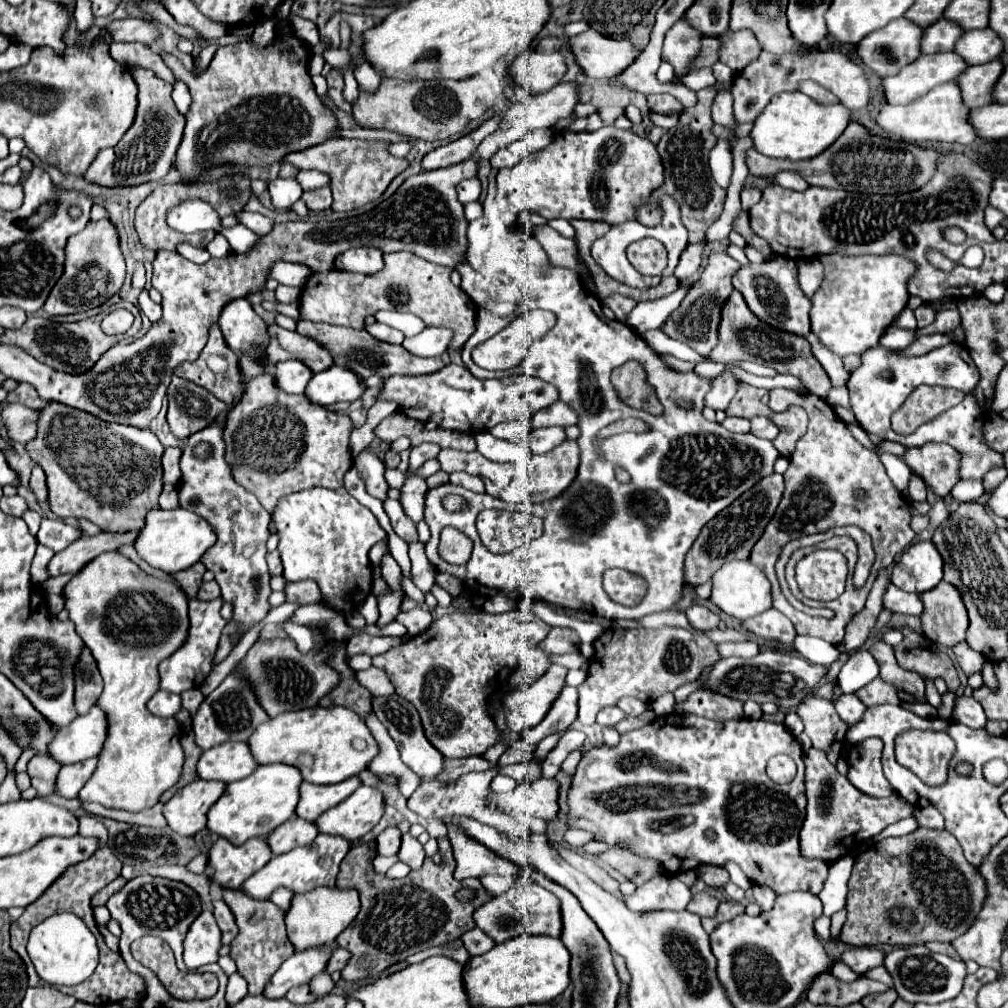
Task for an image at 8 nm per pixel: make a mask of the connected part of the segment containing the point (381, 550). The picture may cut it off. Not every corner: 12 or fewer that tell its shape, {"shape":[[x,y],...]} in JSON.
{"shape":[[387,539],[369,551],[371,563],[379,565],[389,547]]}

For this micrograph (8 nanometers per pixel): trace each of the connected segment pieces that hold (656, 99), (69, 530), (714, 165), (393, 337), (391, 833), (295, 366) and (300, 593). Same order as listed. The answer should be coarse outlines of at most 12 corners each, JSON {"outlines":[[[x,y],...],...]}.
{"outlines":[[[647,95],[653,113],[681,113],[673,95]],[[43,519],[37,541],[59,553],[83,533],[63,521]],[[719,138],[709,167],[719,187],[727,189],[733,173],[731,141]],[[383,323],[365,329],[371,337],[385,343],[401,345],[401,331]],[[387,827],[375,839],[379,855],[395,855],[401,831]],[[277,363],[273,375],[285,393],[303,393],[313,371],[305,363]],[[315,581],[287,583],[287,601],[319,603]]]}

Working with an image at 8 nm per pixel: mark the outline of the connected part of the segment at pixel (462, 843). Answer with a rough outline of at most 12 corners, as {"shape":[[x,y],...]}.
{"shape":[[447,829],[457,880],[515,875],[519,867],[477,839]]}

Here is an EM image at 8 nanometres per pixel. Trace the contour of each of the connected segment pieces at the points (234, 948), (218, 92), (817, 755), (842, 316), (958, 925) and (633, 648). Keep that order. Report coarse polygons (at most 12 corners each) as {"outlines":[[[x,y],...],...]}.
{"outlines":[[[221,889],[239,925],[231,959],[249,995],[263,995],[295,953],[285,911]],[[289,23],[221,47],[191,91],[177,167],[279,163],[333,139]],[[811,747],[801,855],[833,863],[905,817]],[[819,255],[811,331],[861,355],[905,309],[903,255]],[[949,831],[855,859],[843,943],[953,941],[987,887]],[[685,629],[605,631],[579,721],[621,697],[655,701],[719,659]]]}

